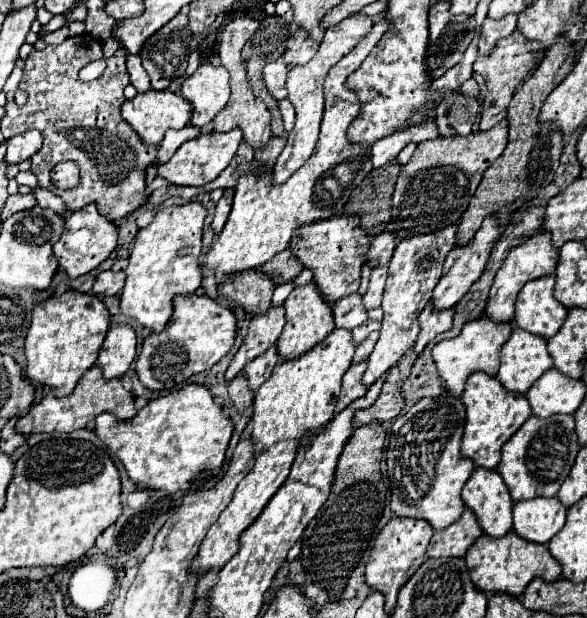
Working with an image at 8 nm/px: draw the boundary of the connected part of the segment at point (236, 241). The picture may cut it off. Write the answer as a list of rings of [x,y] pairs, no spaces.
[[[378,21],[368,37],[364,37],[340,63],[328,71],[324,81],[324,119],[320,125],[320,139],[314,153],[286,183],[272,187],[272,177],[254,169],[254,175],[242,175],[236,185],[234,205],[230,217],[218,235],[212,249],[204,255],[204,267],[218,275],[236,275],[242,271],[260,269],[266,261],[284,251],[298,227],[312,225],[316,221],[334,217],[342,213],[344,203],[350,193],[362,183],[362,179],[372,171],[370,151],[346,141],[346,129],[350,121],[358,115],[358,99],[352,91],[344,87],[346,77],[360,67],[372,47],[386,31],[386,21]]]

